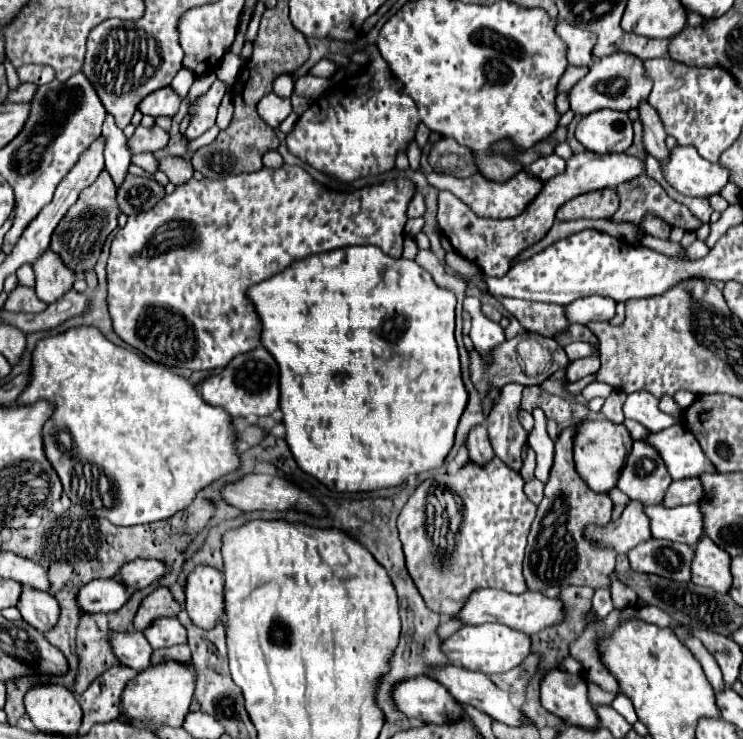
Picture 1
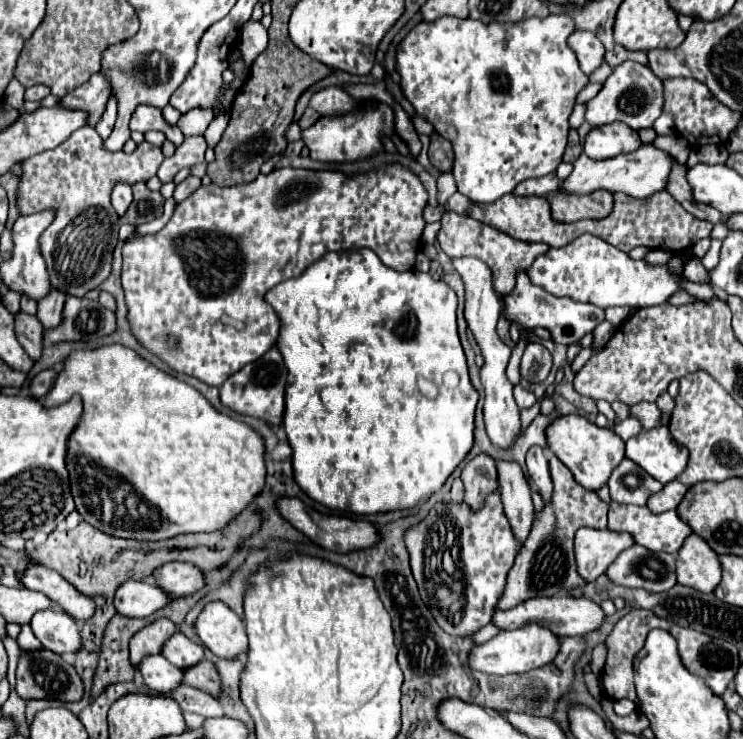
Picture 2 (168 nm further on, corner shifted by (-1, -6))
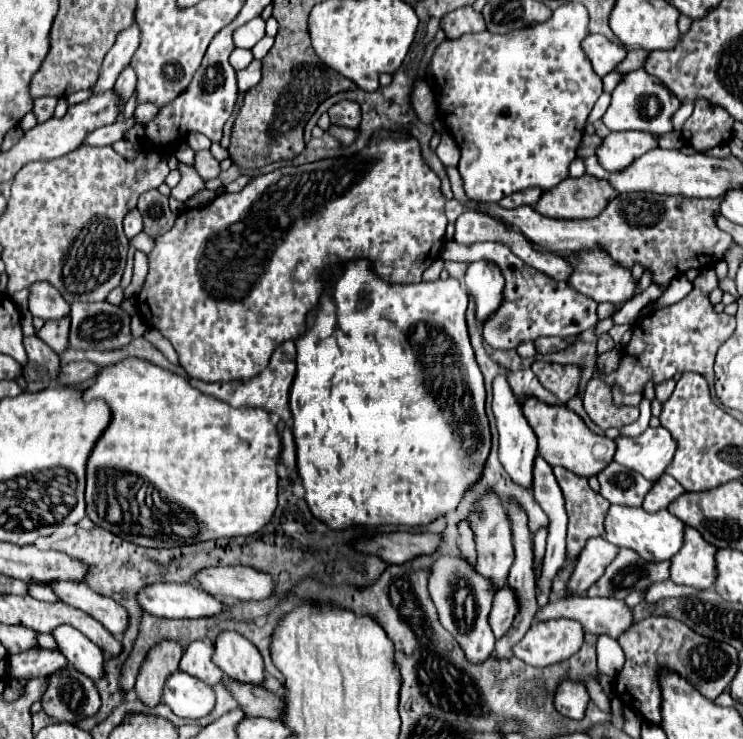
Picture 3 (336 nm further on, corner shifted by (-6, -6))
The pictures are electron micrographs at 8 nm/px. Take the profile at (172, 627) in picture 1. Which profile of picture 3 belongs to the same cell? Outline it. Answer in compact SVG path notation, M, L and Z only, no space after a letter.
M202 640L198 642L192 642L184 654L182 654L182 660L180 660L180 670L200 678L202 682L206 682L208 686L214 686L214 684L220 684L222 680L222 670L214 664L212 660L212 652L214 648Z

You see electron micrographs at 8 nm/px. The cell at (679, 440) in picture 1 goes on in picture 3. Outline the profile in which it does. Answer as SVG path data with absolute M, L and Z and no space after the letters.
M664 426L648 428L636 438L616 438L618 450L614 460L640 472L644 478L656 482L670 466L678 444Z

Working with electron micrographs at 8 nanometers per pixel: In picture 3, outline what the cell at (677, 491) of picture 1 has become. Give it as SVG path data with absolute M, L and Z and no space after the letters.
M664 474L664 478L660 478L654 488L646 494L642 508L646 508L646 512L658 512L662 508L666 508L670 502L674 502L680 494L684 492L684 488L668 474Z

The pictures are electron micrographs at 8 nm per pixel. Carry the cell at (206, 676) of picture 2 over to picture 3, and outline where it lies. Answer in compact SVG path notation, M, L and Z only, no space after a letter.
M232 678L222 680L222 686L228 688L228 692L234 696L238 706L246 716L266 716L266 718L280 718L282 714L282 700L274 694L266 692L264 688L234 682Z

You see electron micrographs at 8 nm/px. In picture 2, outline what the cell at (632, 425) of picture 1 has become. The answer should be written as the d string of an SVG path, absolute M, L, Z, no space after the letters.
M625 418L619 424L613 426L613 432L621 438L621 440L629 440L633 434L641 432L641 422L637 418Z

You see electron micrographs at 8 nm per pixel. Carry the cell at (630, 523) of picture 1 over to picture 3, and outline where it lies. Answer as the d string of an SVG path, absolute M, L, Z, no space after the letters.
M602 536L588 538L568 582L568 592L570 594L586 592L604 574L606 566L616 558L618 550L620 550L618 546L606 542L606 538Z

